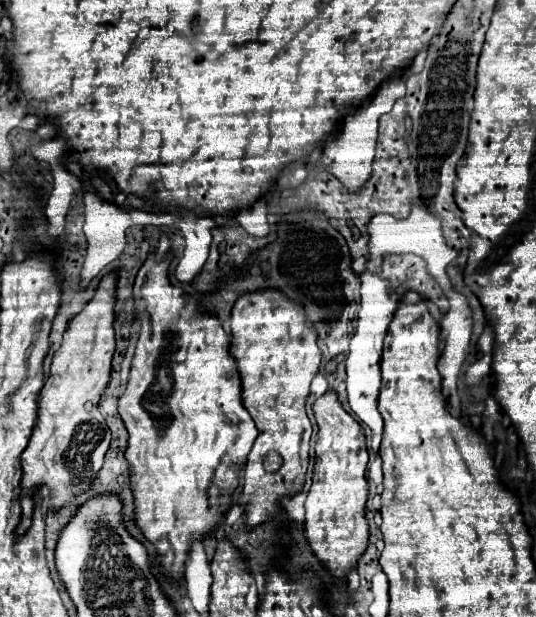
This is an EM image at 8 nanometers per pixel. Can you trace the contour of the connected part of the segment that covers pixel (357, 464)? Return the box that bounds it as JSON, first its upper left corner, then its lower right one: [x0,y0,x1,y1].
[306,390,368,578]

